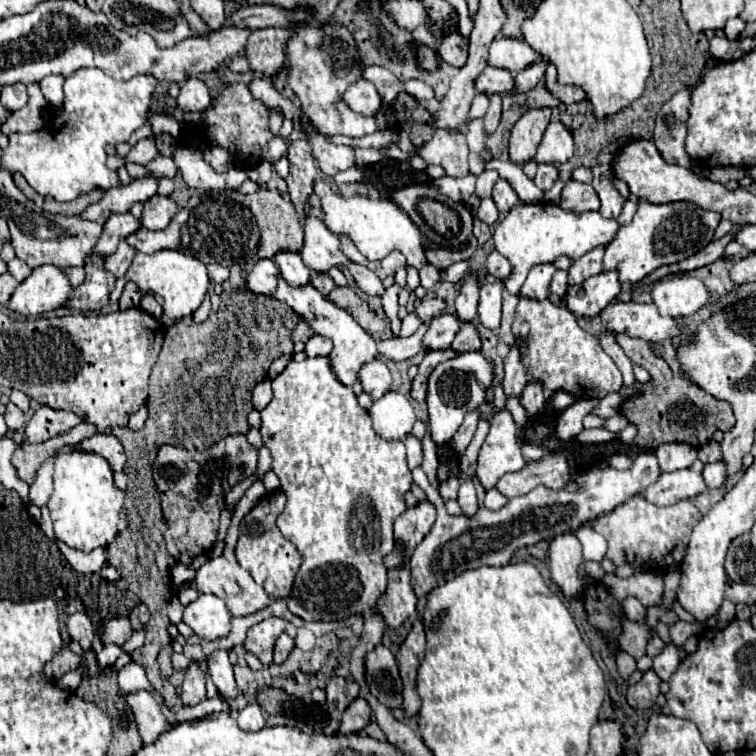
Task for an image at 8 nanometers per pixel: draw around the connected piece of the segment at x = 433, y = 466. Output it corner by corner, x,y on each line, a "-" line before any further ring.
429,434
423,436
421,444
423,444
423,464
421,464
421,468
425,470
431,486
433,486
433,488
439,488
439,476
437,476
437,468
439,468
437,446
435,446
435,442
431,440

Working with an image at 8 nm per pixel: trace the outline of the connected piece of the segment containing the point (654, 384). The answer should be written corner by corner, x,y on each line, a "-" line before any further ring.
619,334
617,342
635,364
645,366
651,374
651,380
645,384
645,394
633,396
621,404
621,414
637,428
635,446
655,450
663,442
687,442
695,448
701,448
711,440
715,430
729,430
735,426
735,416
727,402
709,396
683,374
673,374
667,362
653,354
649,342
641,342
641,338
629,338
625,334

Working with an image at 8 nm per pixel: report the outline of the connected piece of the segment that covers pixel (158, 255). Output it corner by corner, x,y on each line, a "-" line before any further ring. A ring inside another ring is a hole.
159,250
155,254
137,252
125,278
133,280
141,288
141,292
149,292
157,298
157,302
163,306
161,324
165,328
171,328
175,322
179,322
185,316
191,316
199,308
209,288
209,276
205,264
177,250

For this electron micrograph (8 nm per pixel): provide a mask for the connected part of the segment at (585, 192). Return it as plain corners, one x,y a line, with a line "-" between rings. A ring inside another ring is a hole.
569,180
561,192
561,206
565,210
575,212
587,212
587,210
599,210
597,194
591,184

